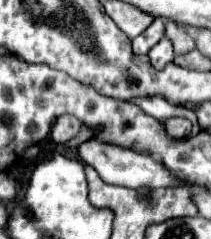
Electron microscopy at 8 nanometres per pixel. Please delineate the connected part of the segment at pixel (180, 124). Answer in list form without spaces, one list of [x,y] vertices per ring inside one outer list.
[[[168,118],[166,130],[172,136],[190,136],[194,130],[194,124],[188,118]]]

